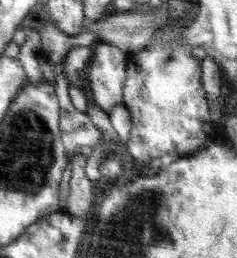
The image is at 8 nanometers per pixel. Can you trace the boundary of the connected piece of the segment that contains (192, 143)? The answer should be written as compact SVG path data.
M165 27L157 31L140 52L128 54L130 80L126 80L123 105L132 115L132 126L126 145L131 156L141 162L150 163L156 157L160 157L165 162L175 161L194 154L205 146L207 140L210 140L209 134L213 127L208 110L208 94L201 82L201 62L192 58L192 46L180 44L179 33L183 32L183 28Z

